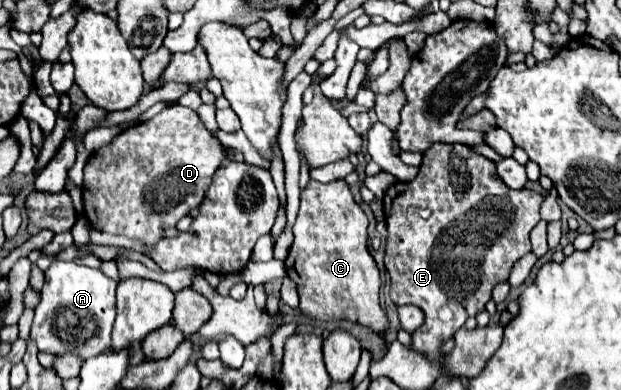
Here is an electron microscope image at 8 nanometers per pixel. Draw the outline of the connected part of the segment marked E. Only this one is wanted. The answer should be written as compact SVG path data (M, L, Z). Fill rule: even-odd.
M434 144L430 146L430 150L426 150L424 154L424 160L420 164L420 172L418 176L412 180L412 182L396 182L392 184L388 190L386 190L386 196L382 200L384 204L384 218L386 218L386 224L388 224L388 240L386 240L386 256L384 256L384 264L386 264L386 270L390 274L390 298L394 304L416 304L422 308L424 316L426 316L426 322L424 326L420 326L420 330L416 330L412 334L412 350L416 352L424 352L430 360L436 360L436 358L442 358L442 344L444 341L452 338L458 328L462 328L462 324L466 322L466 318L470 316L476 316L480 310L484 310L486 302L492 298L492 288L498 284L498 282L504 282L508 280L510 276L510 270L514 266L514 262L518 258L522 258L524 254L530 252L530 230L538 224L540 220L540 204L544 200L542 194L534 192L534 190L510 190L506 188L506 184L498 178L498 172L494 170L496 162L492 162L490 158L474 152L472 146L466 146L466 144ZM420 210L430 210L430 218L422 218L418 212Z

